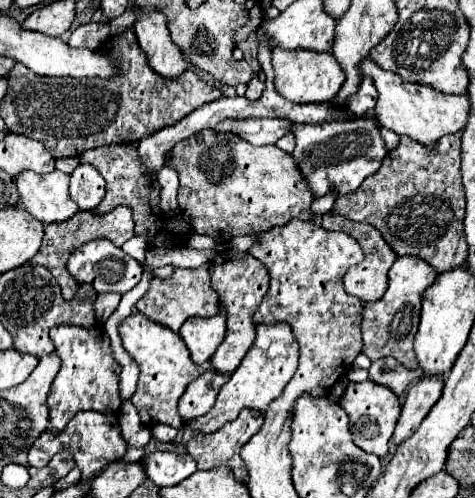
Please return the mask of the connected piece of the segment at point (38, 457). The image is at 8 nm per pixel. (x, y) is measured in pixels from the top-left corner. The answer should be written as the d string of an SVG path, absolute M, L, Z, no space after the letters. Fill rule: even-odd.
M80 412L68 422L68 426L62 432L46 430L44 434L40 434L36 438L36 442L32 444L30 452L28 452L28 464L37 468L46 466L56 452L68 450L68 452L74 454L74 460L76 460L78 468L82 470L82 480L80 482L84 482L100 466L104 466L108 462L114 462L114 460L120 460L126 454L126 448L128 446L126 446L122 434L120 434L120 424L118 424L118 418L114 414Z

